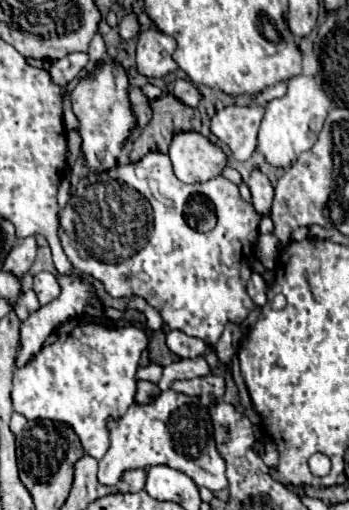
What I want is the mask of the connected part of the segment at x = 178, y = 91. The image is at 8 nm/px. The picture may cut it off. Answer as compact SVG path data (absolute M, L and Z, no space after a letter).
M177 79L177 81L175 81L173 95L175 95L181 103L185 103L185 105L189 105L189 107L197 107L197 103L199 103L199 99L201 99L201 95L199 95L199 91L193 87L193 83L191 83L191 81L185 81L185 79Z

